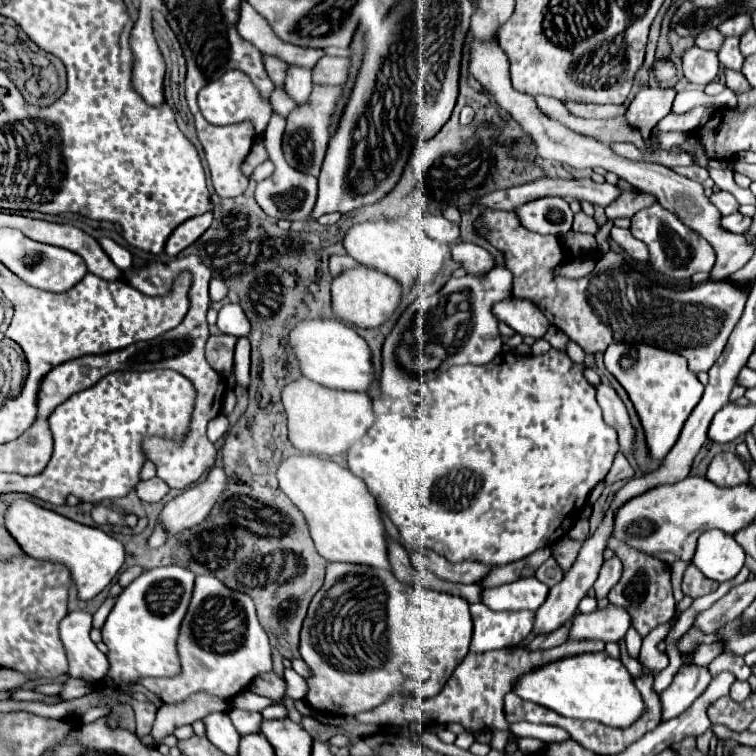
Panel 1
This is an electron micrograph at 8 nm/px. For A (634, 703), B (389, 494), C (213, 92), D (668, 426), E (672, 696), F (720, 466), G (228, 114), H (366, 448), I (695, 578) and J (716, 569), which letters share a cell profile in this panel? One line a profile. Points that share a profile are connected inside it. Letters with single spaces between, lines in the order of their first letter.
A
B H
C G
D
E
F
I
J

